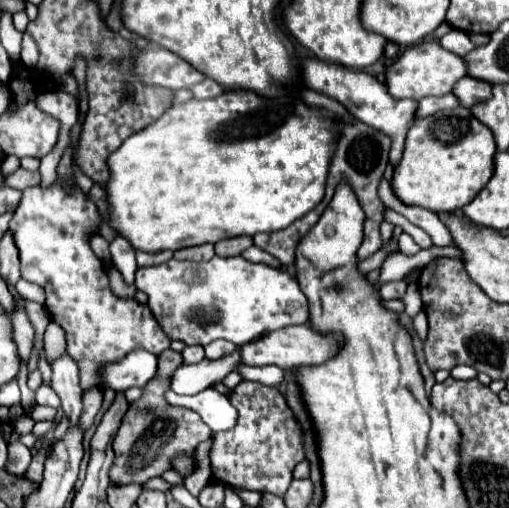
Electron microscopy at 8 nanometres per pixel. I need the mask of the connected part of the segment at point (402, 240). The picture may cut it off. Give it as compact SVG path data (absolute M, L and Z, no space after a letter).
M401 233L401 237L399 237L399 249L401 249L403 255L415 255L421 247L407 233Z

